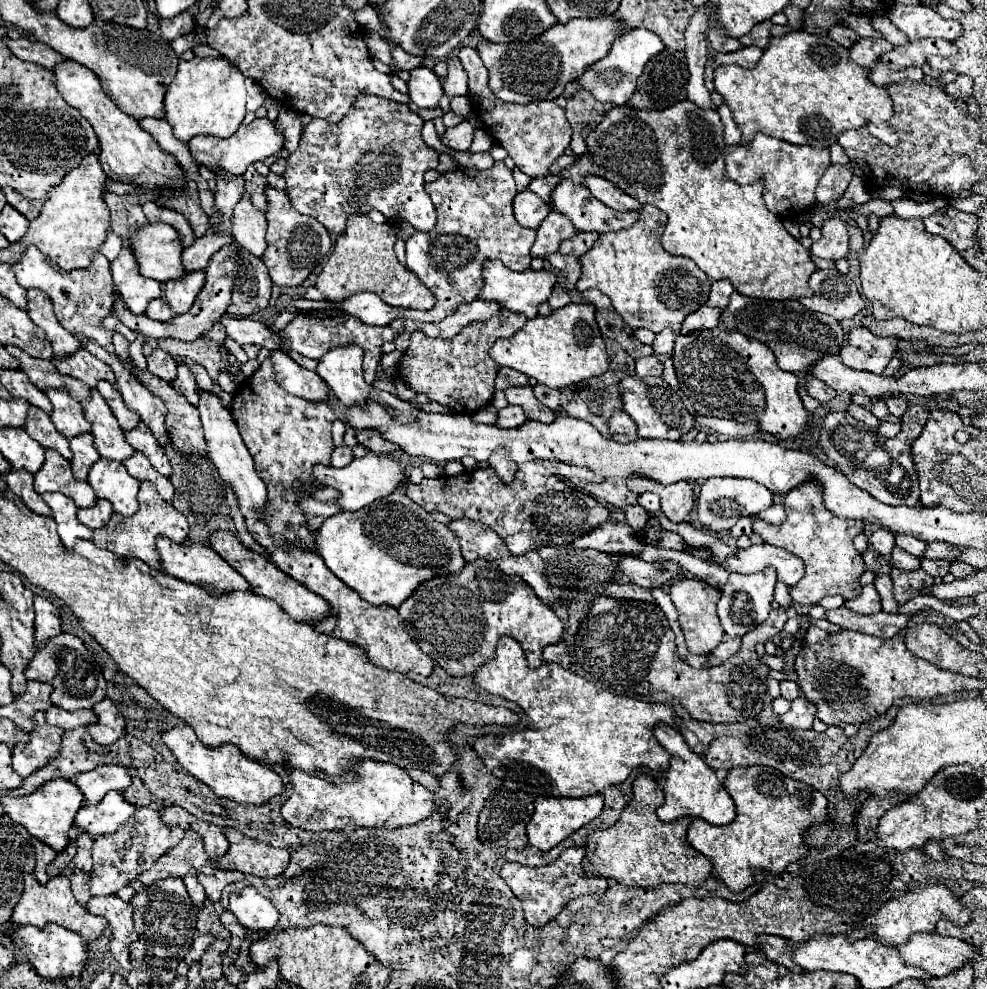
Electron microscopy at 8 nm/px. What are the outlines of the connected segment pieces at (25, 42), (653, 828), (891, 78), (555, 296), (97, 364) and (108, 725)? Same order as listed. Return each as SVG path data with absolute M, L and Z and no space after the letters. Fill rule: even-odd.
M4 36L2 40L4 40L4 44L8 44L8 50L10 50L14 56L18 56L20 60L36 62L36 64L48 68L48 70L52 70L54 64L58 64L58 62L64 60L64 56L60 56L60 54L58 54L56 50L52 50L48 44L44 44L44 42L32 42L32 40L28 40L26 36L22 36L22 38L18 38L18 40Z
M640 774L632 784L632 800L624 808L620 820L606 828L596 830L588 836L584 869L590 876L614 878L624 886L652 888L664 882L680 882L700 886L712 874L712 862L696 852L688 840L686 830L692 822L690 816L674 822L662 822L656 816L656 808L662 804L662 788L648 774Z
M876 60L876 64L870 68L868 78L876 86L886 86L890 82L900 82L900 80L920 82L920 80L924 80L924 72L920 68L914 68L914 70L892 70L892 68L886 68L882 64L882 60Z
M554 284L552 294L550 294L550 298L548 298L548 304L550 304L552 310L570 304L570 296L568 296L568 292L562 288L562 284Z
M82 348L72 356L64 356L64 358L52 356L52 362L56 364L60 374L78 378L88 386L96 386L98 380L114 382L112 368L108 368L108 364L104 364L102 360L98 360L96 356L92 356L90 352L86 352Z
M104 698L102 702L98 702L92 708L92 712L98 716L98 722L88 726L92 740L106 746L106 744L116 742L124 734L124 716L116 710L110 698Z

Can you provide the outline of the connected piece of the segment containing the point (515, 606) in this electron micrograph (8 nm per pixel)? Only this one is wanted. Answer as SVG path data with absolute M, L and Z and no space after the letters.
M474 560L464 564L460 572L426 580L400 604L398 614L420 650L450 676L474 674L494 656L496 642L504 634L516 638L526 654L534 652L536 664L530 664L530 668L538 668L544 664L542 648L556 644L564 632L562 620L548 604L536 598L522 578L504 576L488 560Z

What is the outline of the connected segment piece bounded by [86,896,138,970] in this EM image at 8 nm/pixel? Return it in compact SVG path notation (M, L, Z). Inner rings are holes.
M92 896L86 904L90 914L104 916L110 928L110 954L120 962L122 968L130 970L128 944L138 938L132 926L132 908L118 896Z

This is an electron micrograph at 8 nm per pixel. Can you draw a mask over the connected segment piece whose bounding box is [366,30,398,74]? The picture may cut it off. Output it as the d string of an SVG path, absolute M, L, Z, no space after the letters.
M366 30L366 42L368 42L370 54L372 54L374 58L378 58L380 62L388 64L388 66L394 70L394 74L398 74L398 68L394 66L392 52L390 52L390 46L386 44L386 40L384 40L384 38L380 38L380 34L378 34L378 32L370 32L370 30Z

